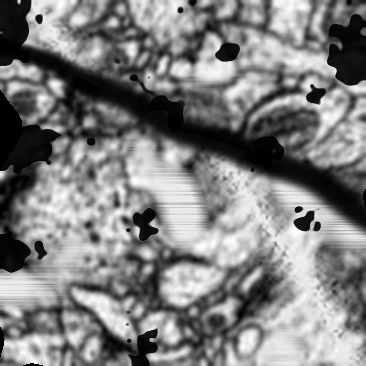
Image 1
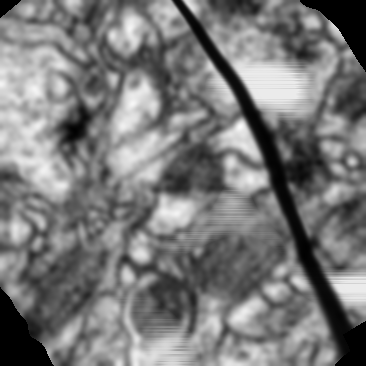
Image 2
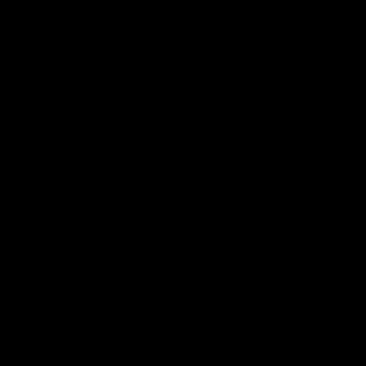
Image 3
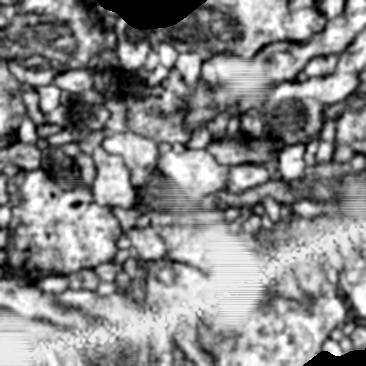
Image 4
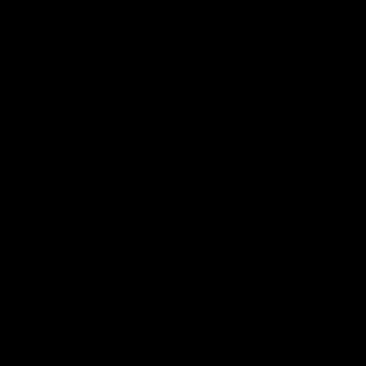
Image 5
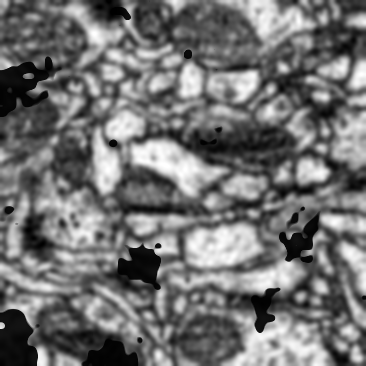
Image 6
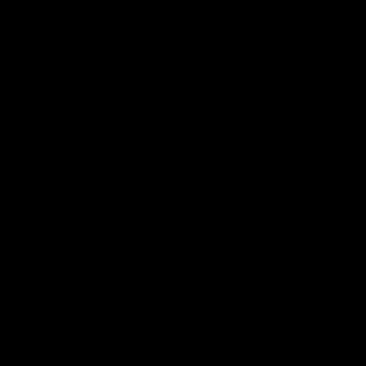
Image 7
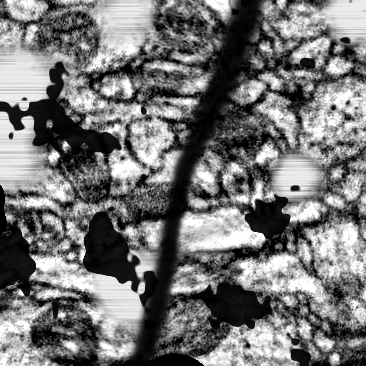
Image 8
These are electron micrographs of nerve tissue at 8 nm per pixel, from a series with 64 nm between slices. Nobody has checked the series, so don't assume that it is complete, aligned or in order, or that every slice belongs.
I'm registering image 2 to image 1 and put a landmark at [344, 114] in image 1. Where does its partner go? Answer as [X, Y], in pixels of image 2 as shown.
[127, 354]

